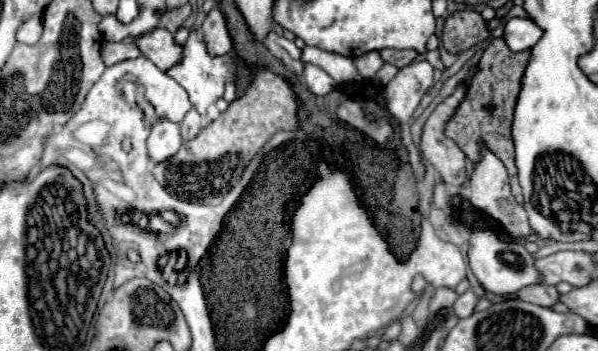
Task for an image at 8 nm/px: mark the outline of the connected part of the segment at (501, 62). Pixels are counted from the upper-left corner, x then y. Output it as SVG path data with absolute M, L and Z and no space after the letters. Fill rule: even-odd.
M492 39L492 43L486 47L486 51L480 57L480 67L476 69L468 93L464 101L460 103L454 117L448 121L446 135L466 153L470 161L480 159L480 141L486 143L486 147L506 165L510 175L512 193L518 203L522 203L522 193L518 185L518 173L514 165L514 141L512 141L512 117L514 117L514 105L520 93L520 81L524 75L524 69L530 61L530 51L514 53L506 47L504 39ZM474 95L474 99L472 99Z

